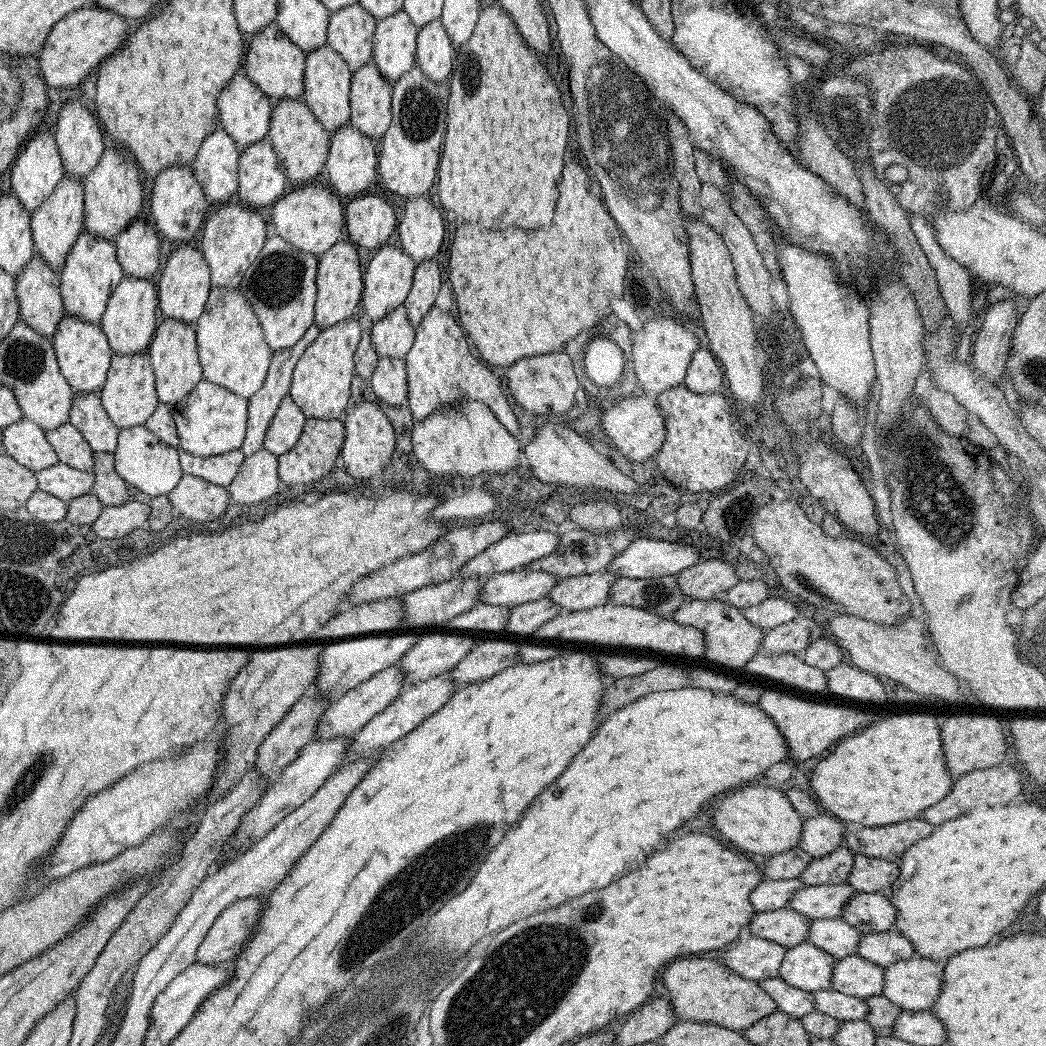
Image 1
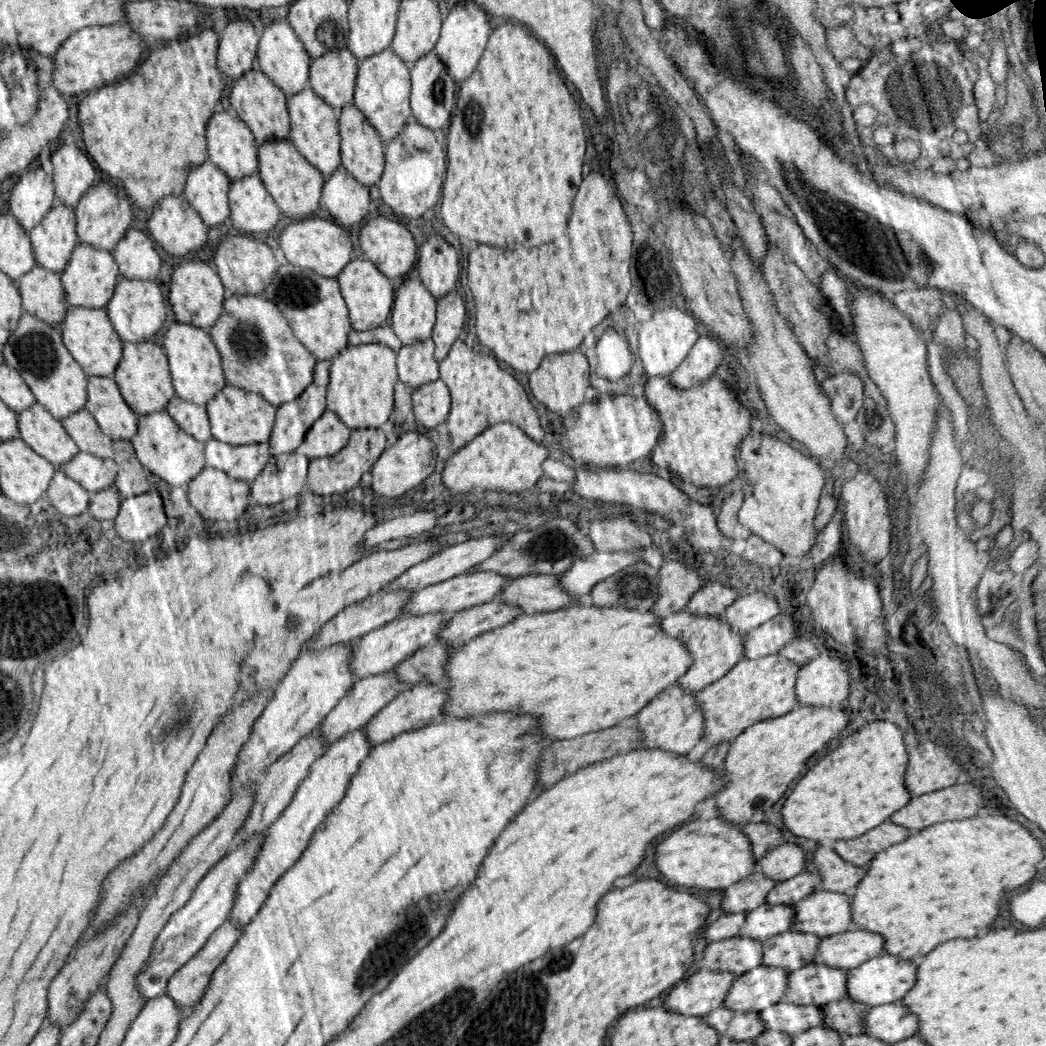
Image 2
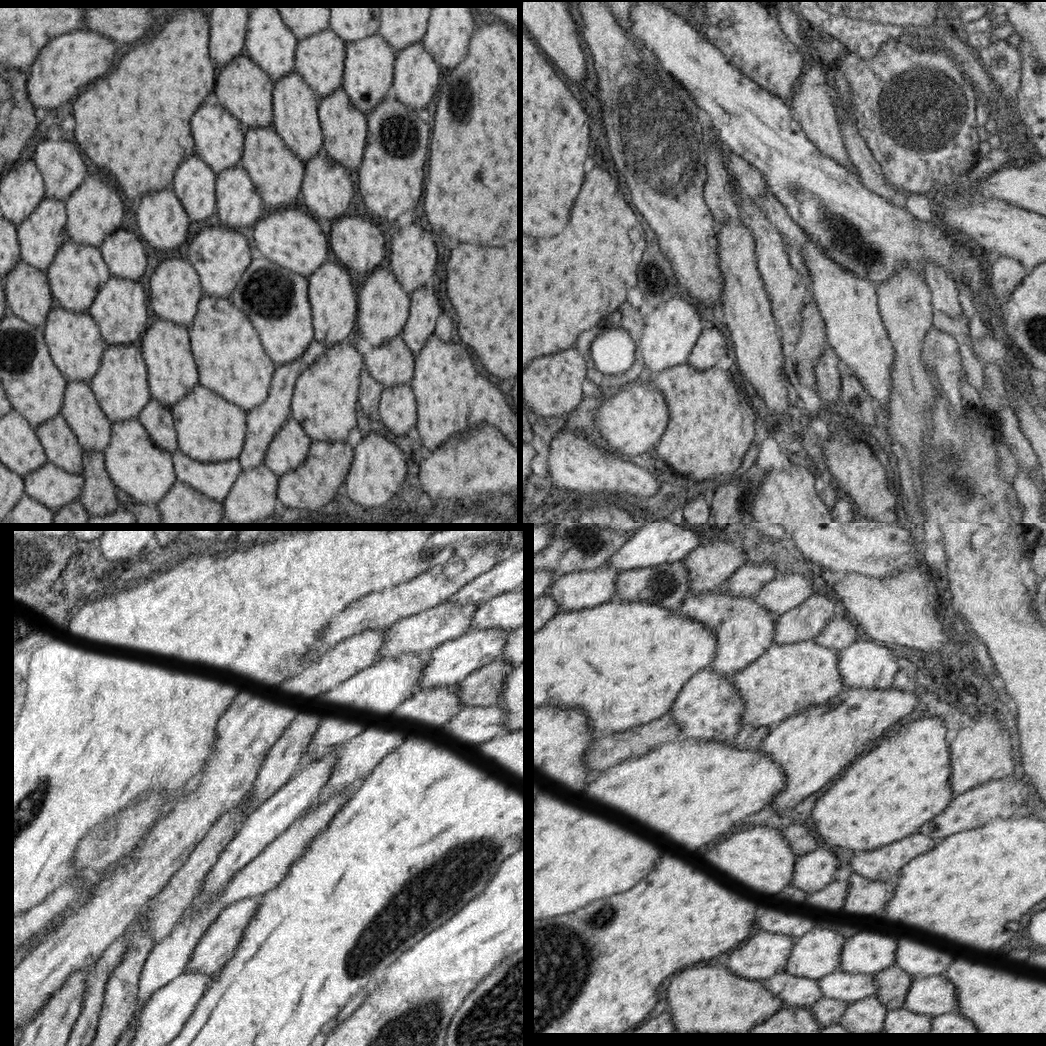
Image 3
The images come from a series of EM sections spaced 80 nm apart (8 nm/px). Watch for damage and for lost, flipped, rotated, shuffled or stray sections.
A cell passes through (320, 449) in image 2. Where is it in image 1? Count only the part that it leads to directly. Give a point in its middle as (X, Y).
(288, 426)

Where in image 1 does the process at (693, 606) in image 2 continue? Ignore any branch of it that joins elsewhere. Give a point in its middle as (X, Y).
(745, 593)

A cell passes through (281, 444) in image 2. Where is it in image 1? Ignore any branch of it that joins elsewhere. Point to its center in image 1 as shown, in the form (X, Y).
(262, 408)

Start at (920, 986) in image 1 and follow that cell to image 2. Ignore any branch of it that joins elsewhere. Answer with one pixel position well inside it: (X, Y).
(883, 980)

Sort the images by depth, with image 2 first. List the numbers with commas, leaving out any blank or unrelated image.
2, 3, 1

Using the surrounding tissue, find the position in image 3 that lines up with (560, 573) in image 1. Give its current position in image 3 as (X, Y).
(573, 565)

